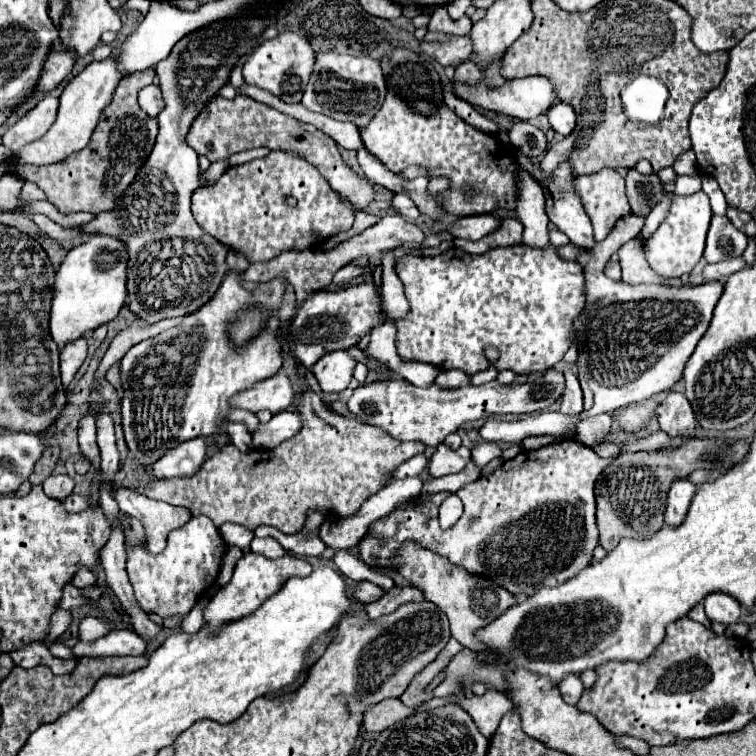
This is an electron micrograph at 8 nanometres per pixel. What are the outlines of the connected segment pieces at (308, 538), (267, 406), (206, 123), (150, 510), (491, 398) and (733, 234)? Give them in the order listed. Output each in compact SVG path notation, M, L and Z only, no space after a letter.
M258 526L254 530L254 536L258 536L258 538L272 536L280 542L285 552L295 556L320 556L322 550L326 548L322 544L322 540L318 538L316 530L308 530L308 528L302 528L296 534L284 534L276 528L270 528L270 526Z
M280 370L276 376L266 378L264 382L252 386L250 390L240 392L230 400L232 408L244 408L250 412L270 410L272 414L286 410L294 402L294 388L284 370Z
M238 94L232 100L226 100L222 96L216 96L194 120L188 136L186 136L188 146L192 146L198 154L208 156L208 160L220 160L220 158L230 158L236 152L250 150L256 146L266 146L270 150L296 150L300 152L312 166L318 168L318 172L328 180L328 184L346 196L358 210L370 206L376 200L376 190L374 184L356 174L342 158L340 150L336 148L336 142L314 128L312 124L304 124L288 114L282 114L262 102L252 100L250 96Z
M116 486L114 494L120 510L136 516L144 524L148 550L152 554L160 554L166 548L166 534L170 530L186 524L192 518L186 508L174 508L172 504L146 498L126 486Z
M548 370L536 382L524 384L500 384L498 380L484 386L464 388L440 388L432 382L426 388L414 386L408 380L376 380L366 382L354 390L348 400L348 410L362 418L364 424L378 426L398 440L418 440L428 446L438 446L444 438L456 432L462 424L486 420L492 414L532 414L546 410L560 398L564 390L564 376Z
M712 216L704 258L706 262L738 258L746 250L746 244L748 244L746 234L740 232L726 216Z

